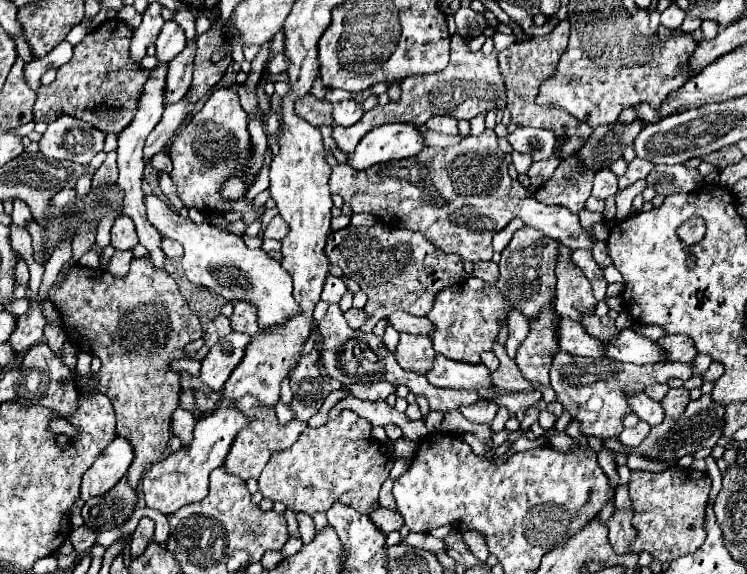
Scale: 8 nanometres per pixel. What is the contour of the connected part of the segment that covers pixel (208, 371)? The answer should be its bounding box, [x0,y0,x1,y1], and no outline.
[200,332,248,392]

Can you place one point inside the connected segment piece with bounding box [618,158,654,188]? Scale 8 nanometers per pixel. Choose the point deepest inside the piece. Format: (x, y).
(637, 169)

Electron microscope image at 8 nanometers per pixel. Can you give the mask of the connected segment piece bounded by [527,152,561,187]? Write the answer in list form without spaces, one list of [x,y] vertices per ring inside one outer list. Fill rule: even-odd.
[[[553,152],[548,159],[533,162],[527,173],[531,183],[539,187],[548,181],[558,167],[560,160],[561,158]]]

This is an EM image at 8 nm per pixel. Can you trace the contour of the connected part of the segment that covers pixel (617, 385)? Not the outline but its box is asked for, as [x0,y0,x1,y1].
[550,352,692,438]

